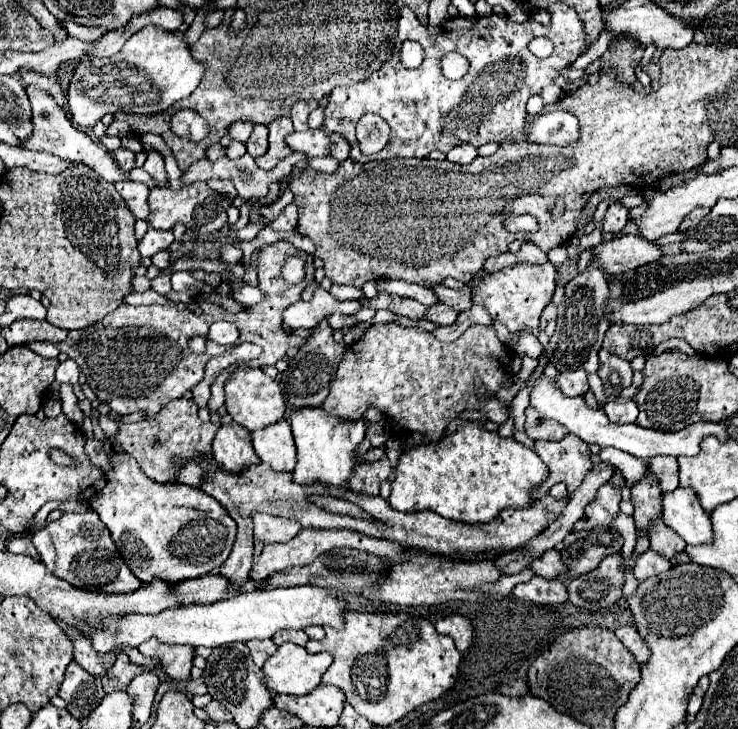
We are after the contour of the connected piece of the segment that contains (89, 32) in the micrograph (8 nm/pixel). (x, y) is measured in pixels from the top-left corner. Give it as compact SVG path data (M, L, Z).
M65 22L63 28L69 32L71 38L77 38L81 42L95 42L99 36L103 36L101 28L87 28L87 26L77 26L75 22Z

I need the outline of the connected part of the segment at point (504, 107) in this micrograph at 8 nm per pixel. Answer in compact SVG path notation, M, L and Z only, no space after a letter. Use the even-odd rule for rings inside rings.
M553 2L545 8L551 16L551 26L543 26L535 18L523 24L513 22L509 16L455 16L439 26L425 26L417 20L409 6L399 8L397 38L391 58L381 64L365 82L353 86L333 88L329 104L325 108L325 128L345 136L351 144L351 158L355 162L387 160L387 158L425 158L429 152L449 152L453 146L471 144L483 146L489 142L523 142L525 104L531 96L555 82L559 72L571 66L587 42L585 24L577 18L577 12L563 2ZM537 36L549 38L555 48L549 58L537 58L529 52L529 42ZM405 40L415 40L425 50L425 60L417 70L401 66L395 52ZM447 52L459 52L469 60L467 74L451 82L441 74L439 58ZM367 112L383 116L391 126L389 144L373 156L365 156L359 150L355 138L355 124Z

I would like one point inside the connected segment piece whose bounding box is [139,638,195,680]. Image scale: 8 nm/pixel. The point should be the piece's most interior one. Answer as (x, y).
(175, 659)

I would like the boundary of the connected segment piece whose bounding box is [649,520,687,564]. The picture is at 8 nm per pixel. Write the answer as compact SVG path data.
M657 520L651 524L649 540L651 540L651 548L663 558L667 558L671 564L677 564L675 562L677 554L685 552L685 546L687 546L669 526L665 526L663 520Z

